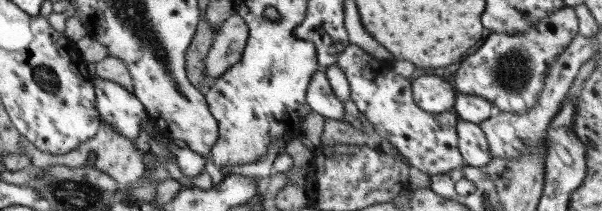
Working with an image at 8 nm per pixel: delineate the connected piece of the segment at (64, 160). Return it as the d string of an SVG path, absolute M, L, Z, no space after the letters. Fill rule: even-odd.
M100 122L97 133L92 138L81 142L75 149L69 150L64 154L55 155L40 152L40 150L38 150L31 142L28 142L24 136L18 140L18 145L24 151L24 154L30 158L31 165L43 169L46 169L53 164L62 164L68 167L84 167L88 160L88 156L94 154L96 161L94 161L94 165L90 167L101 170L120 185L130 184L131 182L138 180L143 176L143 171L145 169L145 166L142 164L142 157L146 152L137 151L134 148L134 140L128 140L119 132L109 128L107 124L103 124L103 122Z

